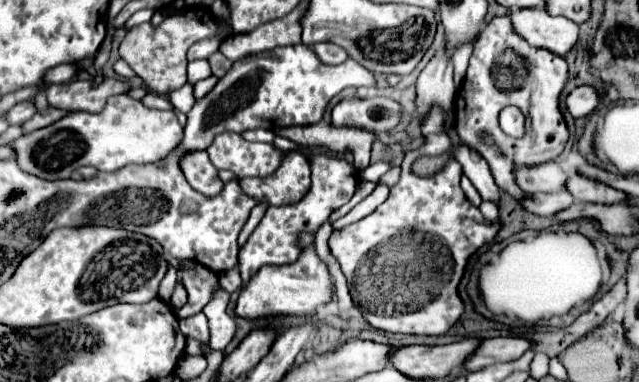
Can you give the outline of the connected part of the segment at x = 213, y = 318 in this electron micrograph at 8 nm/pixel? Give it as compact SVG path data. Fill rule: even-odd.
M219 289L219 291L215 291L211 303L207 303L207 307L203 309L203 313L209 319L209 327L211 327L209 345L211 345L211 349L219 349L219 351L223 351L235 335L235 321L233 321L233 317L229 317L225 313L227 301L229 301L229 293Z

